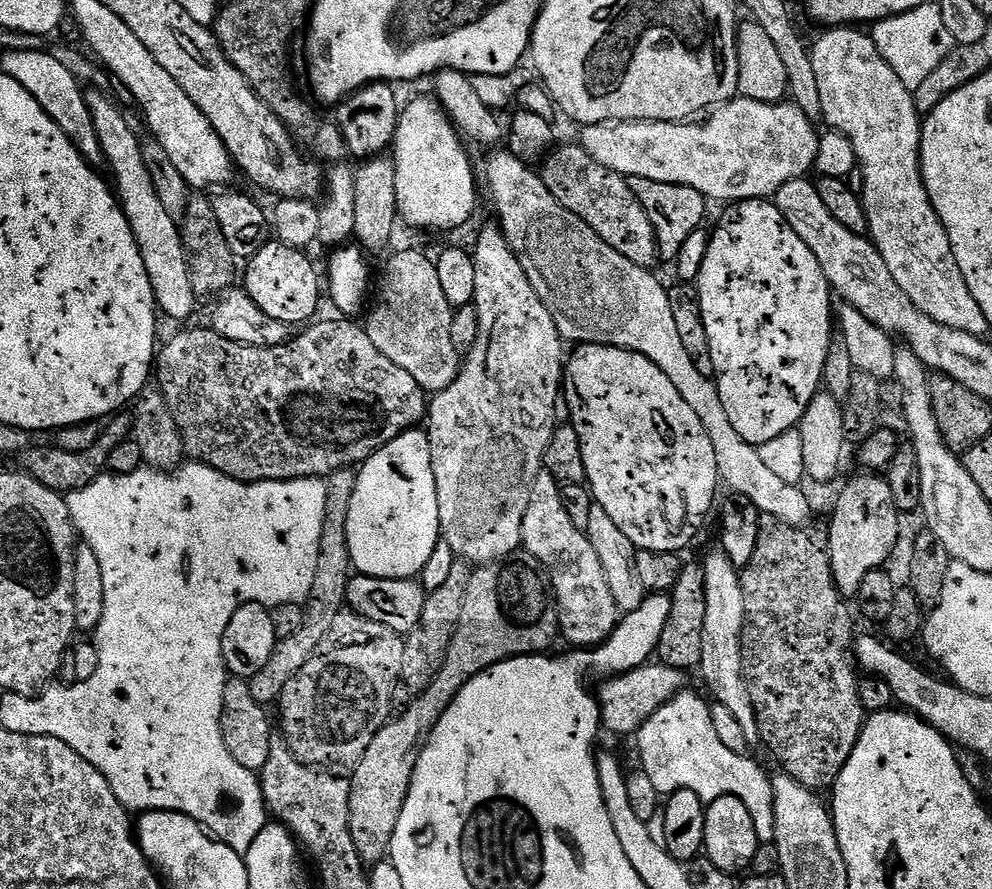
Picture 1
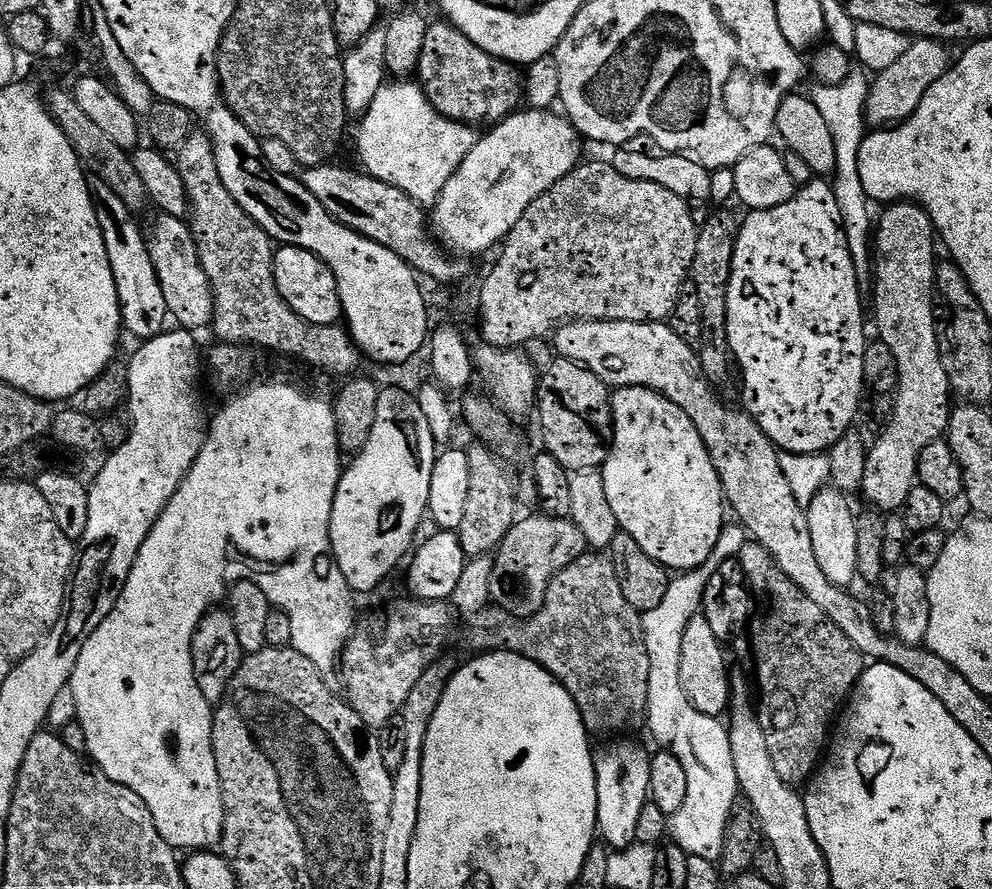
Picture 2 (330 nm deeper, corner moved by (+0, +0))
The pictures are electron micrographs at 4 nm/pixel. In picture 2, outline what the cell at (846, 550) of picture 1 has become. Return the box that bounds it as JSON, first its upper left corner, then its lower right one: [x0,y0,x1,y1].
[862,202,954,514]

